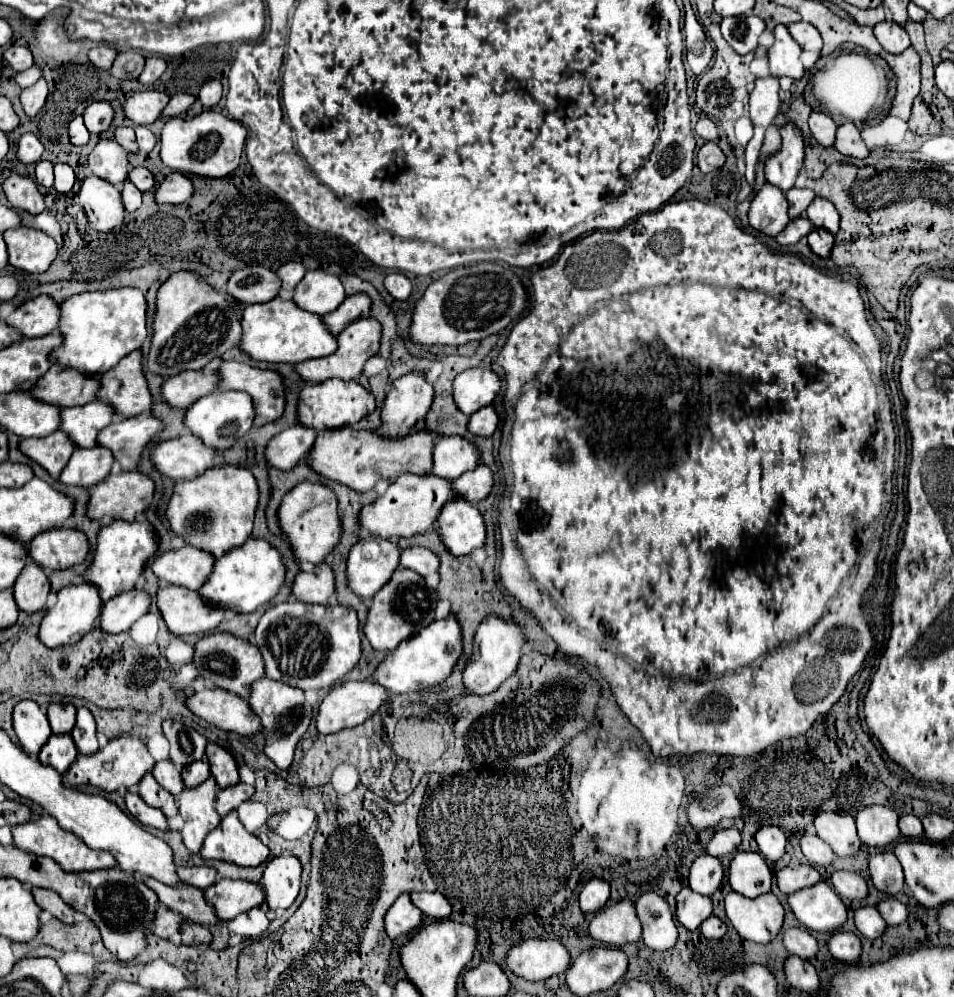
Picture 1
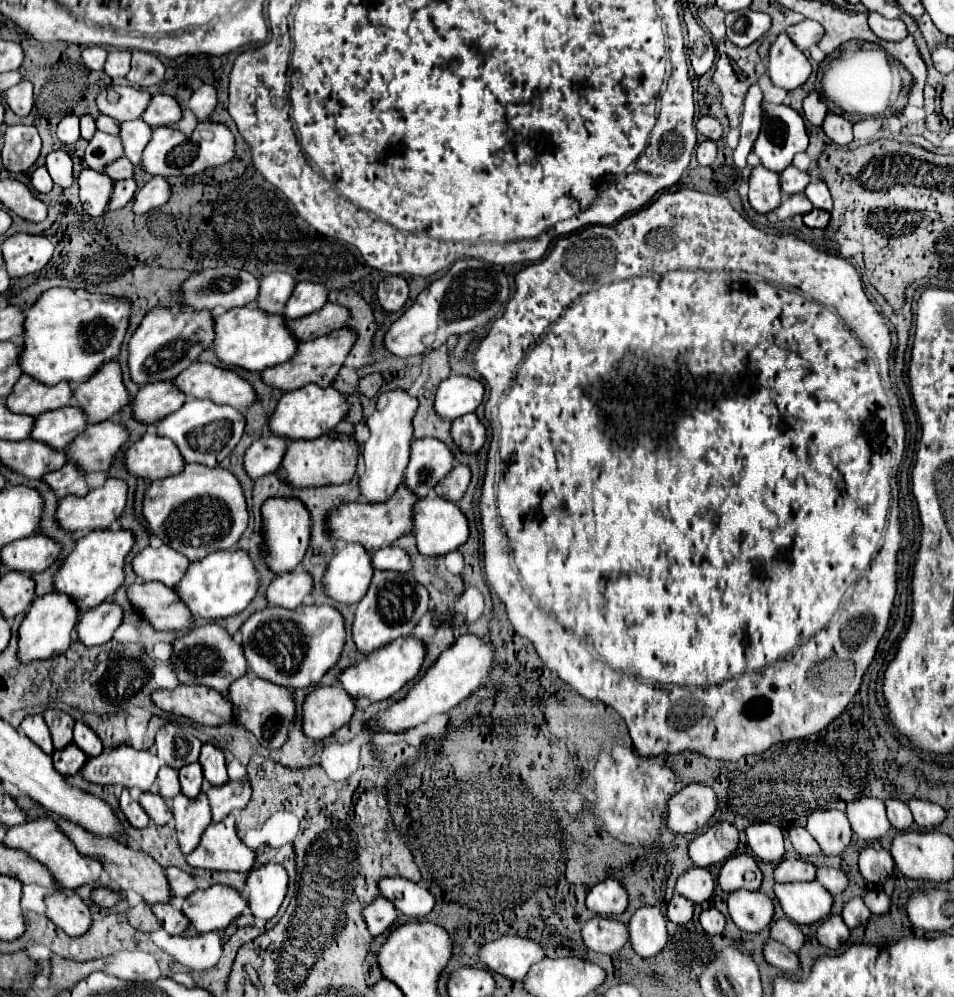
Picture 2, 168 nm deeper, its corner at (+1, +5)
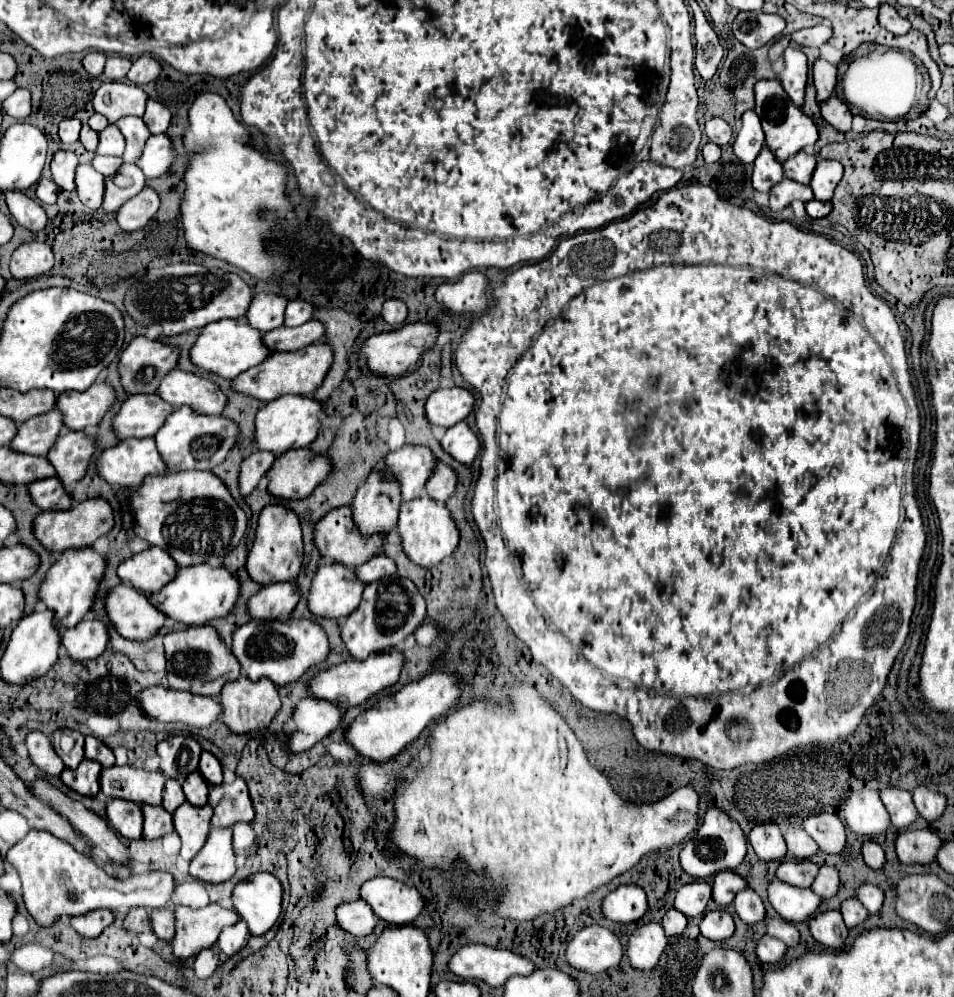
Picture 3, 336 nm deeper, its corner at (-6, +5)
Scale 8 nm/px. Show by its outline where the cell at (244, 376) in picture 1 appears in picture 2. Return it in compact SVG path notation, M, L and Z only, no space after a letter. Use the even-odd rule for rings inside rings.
M193 363L173 379L173 385L185 395L209 399L217 405L231 405L245 411L253 403L253 387L233 369L221 369L211 363Z

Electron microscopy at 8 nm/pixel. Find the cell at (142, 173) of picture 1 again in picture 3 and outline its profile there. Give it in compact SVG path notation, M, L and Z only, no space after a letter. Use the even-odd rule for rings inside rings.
M96 155L94 161L92 161L92 167L102 173L104 177L110 177L110 175L116 175L116 171L122 167L122 157L102 157L102 155Z

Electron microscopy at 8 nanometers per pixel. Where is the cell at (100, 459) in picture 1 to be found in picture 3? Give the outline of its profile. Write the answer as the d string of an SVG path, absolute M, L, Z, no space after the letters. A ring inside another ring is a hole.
M50 477L50 479L40 479L28 485L32 501L40 509L70 509L74 505L72 495L66 491L64 485L60 485L60 479Z

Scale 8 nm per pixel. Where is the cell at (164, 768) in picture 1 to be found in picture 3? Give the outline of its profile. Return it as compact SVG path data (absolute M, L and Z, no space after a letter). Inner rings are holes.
M166 779L166 787L164 787L164 801L162 807L170 813L174 813L182 803L184 803L184 791L178 779Z

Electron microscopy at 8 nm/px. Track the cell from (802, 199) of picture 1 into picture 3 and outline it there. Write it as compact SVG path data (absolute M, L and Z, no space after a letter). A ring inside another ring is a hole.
M800 151L800 153L794 155L792 159L784 161L782 167L784 167L784 175L786 175L788 179L792 179L792 181L796 181L796 183L810 185L812 171L814 171L814 167L816 167L816 157Z

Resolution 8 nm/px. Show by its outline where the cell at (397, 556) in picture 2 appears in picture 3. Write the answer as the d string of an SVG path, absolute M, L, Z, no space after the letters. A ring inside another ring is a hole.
M386 555L372 557L370 561L356 567L356 577L362 583L372 583L372 581L378 581L378 579L390 577L390 575L396 575L396 563L392 563L392 559L388 559Z

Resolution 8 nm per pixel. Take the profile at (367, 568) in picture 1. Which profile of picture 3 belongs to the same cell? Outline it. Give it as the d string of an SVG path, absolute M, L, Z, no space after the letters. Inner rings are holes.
M320 563L308 595L308 607L316 617L344 619L356 611L364 583L356 583L352 571L352 567L340 567L340 563Z

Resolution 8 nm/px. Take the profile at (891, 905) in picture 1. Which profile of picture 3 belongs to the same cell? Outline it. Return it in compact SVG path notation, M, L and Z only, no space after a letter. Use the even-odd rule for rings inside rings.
M868 883L868 885L862 885L858 889L858 899L864 903L864 907L870 913L878 913L882 909L882 903L884 903L884 893L880 887Z

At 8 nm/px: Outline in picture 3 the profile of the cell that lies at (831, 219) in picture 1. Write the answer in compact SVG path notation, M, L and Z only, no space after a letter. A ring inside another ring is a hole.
M830 159L820 161L816 165L816 171L814 171L812 183L810 183L814 197L818 201L830 201L840 179L842 179L842 165L840 163L830 161Z

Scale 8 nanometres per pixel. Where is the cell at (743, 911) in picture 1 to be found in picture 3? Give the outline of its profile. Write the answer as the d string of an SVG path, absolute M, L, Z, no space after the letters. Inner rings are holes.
M744 889L736 895L734 899L734 907L738 917L746 923L746 925L756 925L766 917L766 909L762 899L758 897L758 893L754 889Z

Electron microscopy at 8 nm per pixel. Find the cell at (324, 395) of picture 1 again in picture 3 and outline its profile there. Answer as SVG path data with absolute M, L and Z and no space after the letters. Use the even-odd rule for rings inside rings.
M284 395L274 399L272 403L266 403L256 413L256 443L262 451L272 451L274 455L282 455L288 449L296 447L308 447L318 433L322 431L320 417L324 415L326 403L316 401L314 397L302 397L302 395Z

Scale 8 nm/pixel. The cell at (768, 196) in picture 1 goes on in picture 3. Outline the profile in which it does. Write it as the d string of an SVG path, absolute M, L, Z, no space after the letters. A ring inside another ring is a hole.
M764 147L756 161L754 161L754 175L752 175L752 185L756 191L760 193L768 193L776 183L780 183L780 179L784 179L782 173L782 165L774 159L774 155L770 153L768 147Z

